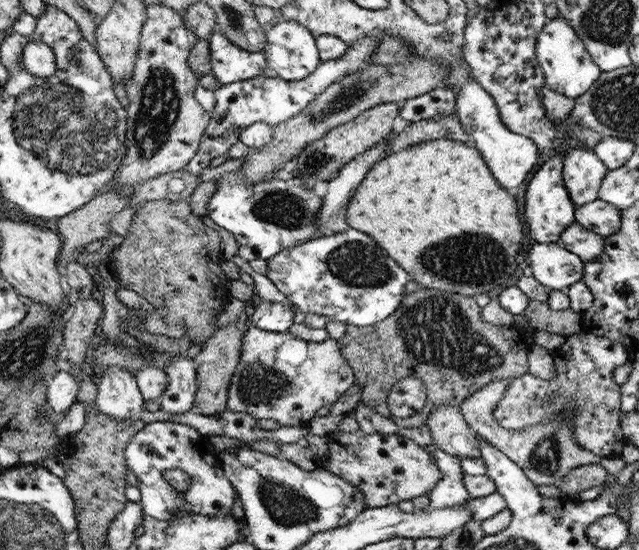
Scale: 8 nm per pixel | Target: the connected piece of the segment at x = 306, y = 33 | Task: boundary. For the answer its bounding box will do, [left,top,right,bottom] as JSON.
[267,20,321,80]

